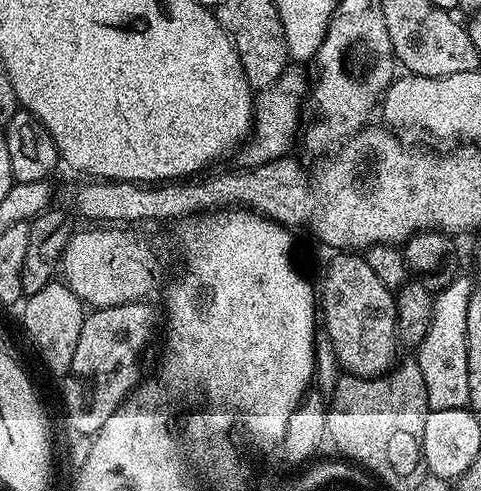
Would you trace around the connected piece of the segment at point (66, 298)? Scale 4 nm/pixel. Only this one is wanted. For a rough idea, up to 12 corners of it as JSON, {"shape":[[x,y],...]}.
{"shape":[[64,282],[23,304],[41,360],[69,372],[86,305]]}

